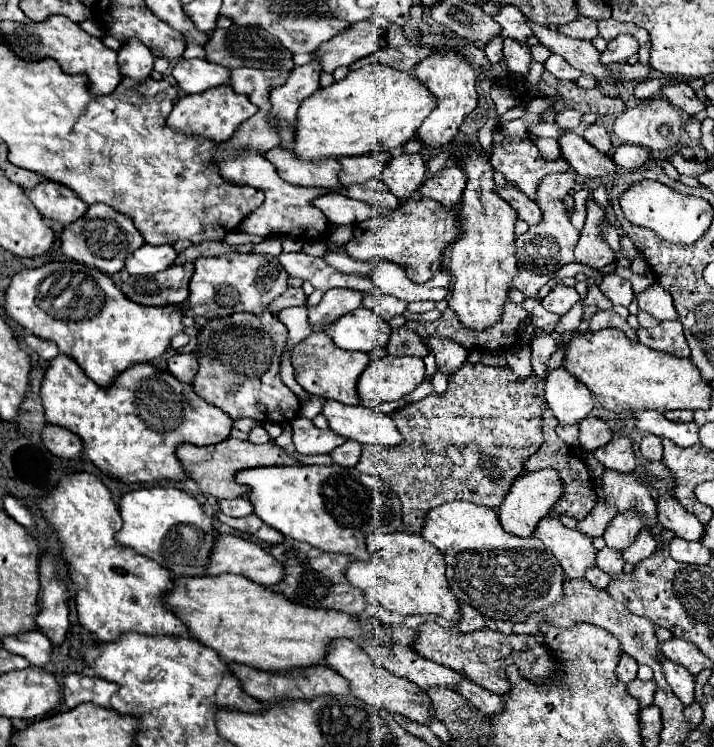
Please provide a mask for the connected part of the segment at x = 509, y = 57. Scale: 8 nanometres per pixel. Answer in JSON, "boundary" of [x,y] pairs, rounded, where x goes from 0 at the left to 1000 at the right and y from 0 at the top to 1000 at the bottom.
{"boundary":[[[706,51],[706,78],[709,78],[709,86],[714,86],[714,94],[725,104],[737,104],[739,88],[742,88],[742,80],[745,80],[739,59],[728,59],[725,54]]]}

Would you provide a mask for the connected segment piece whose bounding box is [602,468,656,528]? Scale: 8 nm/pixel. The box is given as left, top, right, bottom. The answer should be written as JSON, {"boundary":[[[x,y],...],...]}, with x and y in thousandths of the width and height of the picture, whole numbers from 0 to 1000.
{"boundary":[[[846,627],[843,656],[849,659],[854,675],[868,680],[868,685],[882,680],[882,675],[894,675],[894,680],[905,685],[905,704],[910,707],[919,699],[919,672],[910,664],[910,653],[888,632],[874,635]]]}

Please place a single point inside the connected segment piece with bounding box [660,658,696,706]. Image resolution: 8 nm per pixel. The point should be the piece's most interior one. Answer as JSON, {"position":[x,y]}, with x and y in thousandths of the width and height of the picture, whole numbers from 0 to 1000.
{"position":[955,913]}

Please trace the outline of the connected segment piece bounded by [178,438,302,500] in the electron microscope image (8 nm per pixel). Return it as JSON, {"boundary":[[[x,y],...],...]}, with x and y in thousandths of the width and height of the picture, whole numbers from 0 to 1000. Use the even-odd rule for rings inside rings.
{"boundary":[[[319,586],[319,589],[308,592],[305,597],[294,597],[294,600],[277,600],[277,597],[269,597],[269,594],[263,594],[263,597],[258,594],[258,597],[249,600],[249,613],[252,613],[261,635],[277,648],[277,653],[291,664],[300,664],[303,669],[331,667],[331,664],[342,664],[342,661],[350,659],[350,653],[331,645],[331,635],[345,629],[345,627],[423,624],[409,608],[403,608],[398,600],[392,600],[381,589],[373,592],[373,594],[364,594],[364,597],[353,594],[353,592],[331,589],[331,586]]]}

